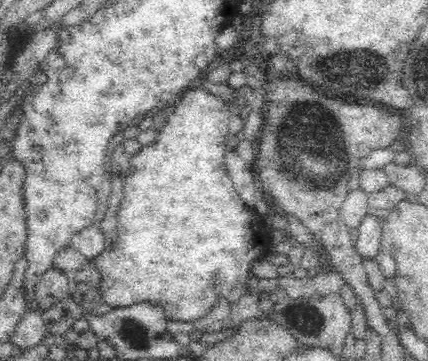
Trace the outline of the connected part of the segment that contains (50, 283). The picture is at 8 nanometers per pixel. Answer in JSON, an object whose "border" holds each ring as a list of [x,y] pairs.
{"border":[[[52,265],[42,272],[35,283],[37,303],[42,311],[46,310],[53,303],[60,301],[60,298],[69,295],[72,288],[67,272]]]}

